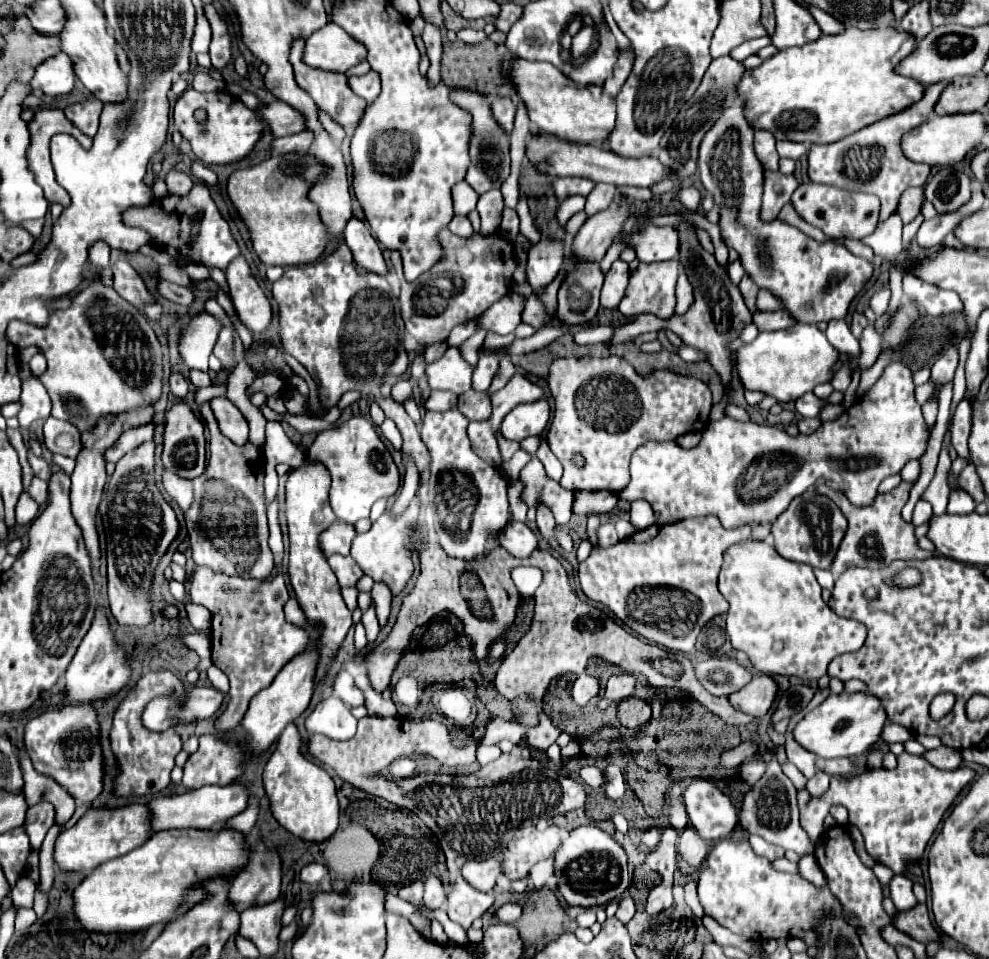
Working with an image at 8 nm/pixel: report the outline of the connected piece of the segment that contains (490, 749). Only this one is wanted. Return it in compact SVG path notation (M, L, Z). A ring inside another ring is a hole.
M479 745L476 752L477 760L481 764L481 766L486 765L490 761L498 758L500 755L501 750L497 745L492 746Z

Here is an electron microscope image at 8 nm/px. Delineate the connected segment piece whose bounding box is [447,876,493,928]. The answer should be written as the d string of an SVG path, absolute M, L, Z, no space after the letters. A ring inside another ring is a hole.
M459 876L447 898L447 914L453 922L459 922L463 928L469 928L471 922L483 916L491 904L493 904L493 894L485 894L471 888Z

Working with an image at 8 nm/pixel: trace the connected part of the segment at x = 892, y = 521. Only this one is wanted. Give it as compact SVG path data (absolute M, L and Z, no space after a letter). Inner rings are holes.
M821 484L815 488L815 492L831 498L849 522L847 532L839 544L839 550L833 558L831 568L829 568L835 578L841 576L847 568L851 568L855 564L861 564L865 568L879 568L891 560L913 560L913 558L923 560L927 556L933 556L933 552L925 552L925 550L917 548L917 540L913 536L913 524L907 524L901 518L901 508L909 500L909 490L911 490L911 484L899 484L891 492L877 494L873 504L869 504L869 506L853 506L839 490L829 488L827 484Z

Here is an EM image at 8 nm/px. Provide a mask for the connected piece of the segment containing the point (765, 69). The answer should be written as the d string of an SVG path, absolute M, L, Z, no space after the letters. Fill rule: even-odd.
M847 28L835 36L821 36L819 40L779 50L775 56L767 58L761 66L743 72L737 82L737 96L743 102L743 112L753 130L767 130L775 136L775 140L791 140L791 142L809 142L809 144L831 144L881 120L883 116L891 116L891 112L901 112L907 104L913 104L923 96L923 84L899 76L893 72L893 66L901 62L915 48L915 38L903 30L893 28L873 28L859 30Z

